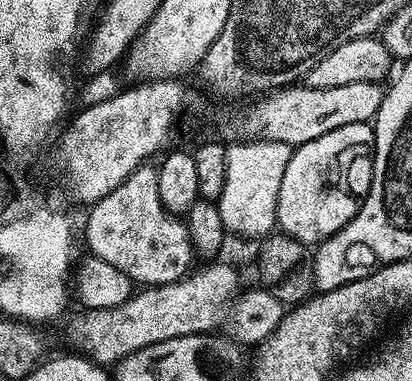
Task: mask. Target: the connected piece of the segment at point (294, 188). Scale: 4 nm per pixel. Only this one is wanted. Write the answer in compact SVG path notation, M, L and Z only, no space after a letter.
M371 123L342 126L299 145L286 166L286 174L282 174L282 186L278 190L279 231L303 246L316 246L342 230L354 218L360 201L370 190L375 146L376 134Z

